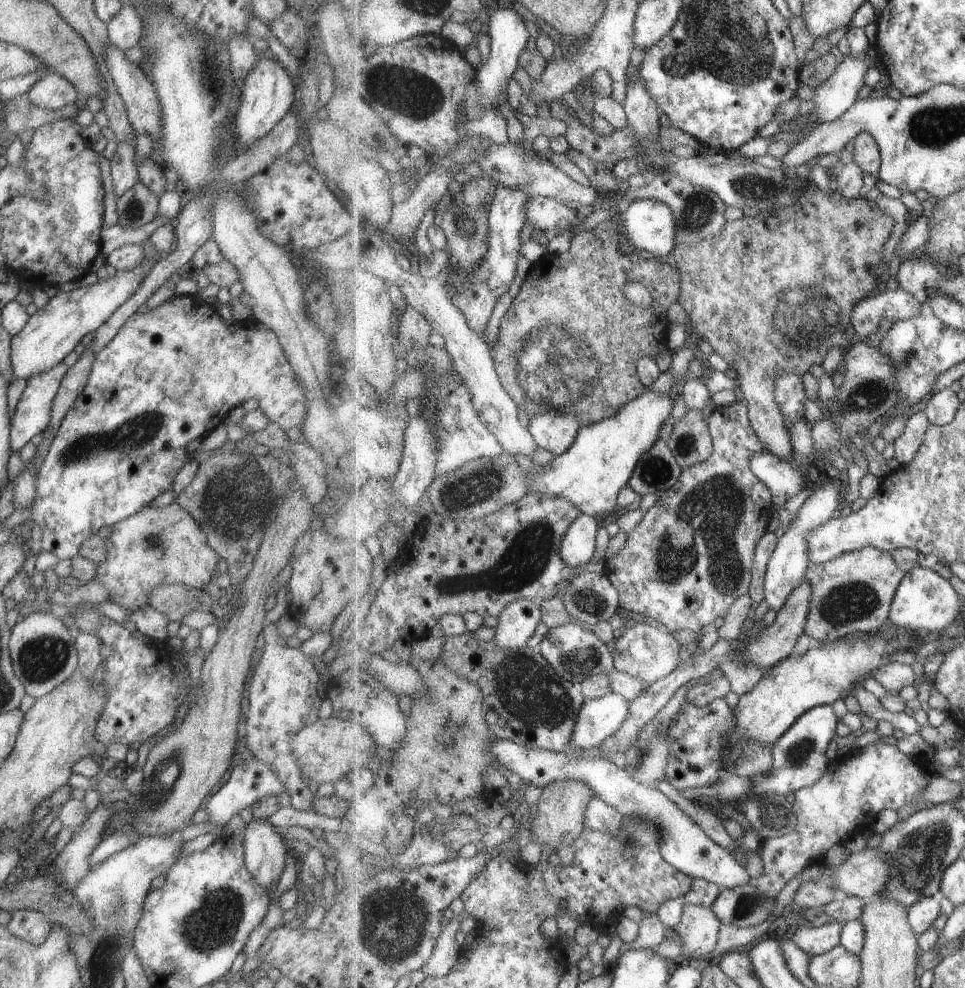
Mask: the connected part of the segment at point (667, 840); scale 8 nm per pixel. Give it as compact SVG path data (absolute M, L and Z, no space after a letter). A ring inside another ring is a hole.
M499 739L492 746L494 756L498 762L512 770L524 780L538 788L550 786L559 780L582 780L596 790L596 796L602 796L608 804L613 804L626 816L642 816L648 818L650 824L654 822L662 832L662 854L678 870L688 876L705 878L718 884L721 890L738 888L754 879L748 868L738 860L734 851L726 850L718 842L714 842L704 830L678 804L672 802L662 790L654 786L646 786L636 780L628 771L622 770L608 759L594 758L580 755L576 758L570 752L554 752L544 748L536 750L526 745L520 745L514 740Z

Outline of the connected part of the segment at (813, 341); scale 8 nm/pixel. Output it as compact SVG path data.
M816 184L802 194L802 198L798 200L798 204L782 208L777 211L780 218L780 226L774 231L768 230L768 218L773 215L772 212L756 213L751 216L744 216L742 220L729 221L723 232L704 240L700 246L690 246L690 244L680 244L674 250L674 255L678 267L682 269L682 296L680 302L686 308L691 316L691 328L697 331L702 339L708 340L716 353L719 353L729 364L731 368L735 368L738 373L738 384L745 395L751 422L760 436L760 440L764 442L764 446L768 448L770 453L788 460L794 456L793 435L790 433L786 415L780 404L776 402L776 379L779 375L785 373L794 373L798 376L804 376L810 372L810 368L816 365L824 364L826 354L834 347L838 347L845 352L851 349L859 339L859 333L856 330L855 323L852 320L852 314L856 310L856 306L865 298L870 298L878 291L882 290L884 281L887 278L887 264L884 260L884 246L896 226L896 218L890 216L888 212L882 210L882 206L875 201L869 201L860 196L860 198L846 198L842 192L831 190L830 192L822 191Z

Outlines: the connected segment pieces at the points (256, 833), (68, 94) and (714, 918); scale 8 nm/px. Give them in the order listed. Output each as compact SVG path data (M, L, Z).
M268 818L252 819L242 834L245 864L254 882L268 889L276 884L288 856L286 838L282 838Z
M52 70L37 80L26 94L34 106L48 110L64 108L81 97L71 81Z
M686 905L690 906L680 924L680 932L684 936L686 948L692 952L687 956L689 959L703 959L718 946L725 922L720 920L712 906Z

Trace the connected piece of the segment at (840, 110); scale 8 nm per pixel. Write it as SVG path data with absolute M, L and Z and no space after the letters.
M869 51L860 56L847 57L839 66L838 72L824 86L816 89L816 96L813 99L816 104L816 111L811 115L811 123L813 125L828 123L842 118L860 100L858 92L866 85L866 74L872 68L869 66L868 58L866 58Z

